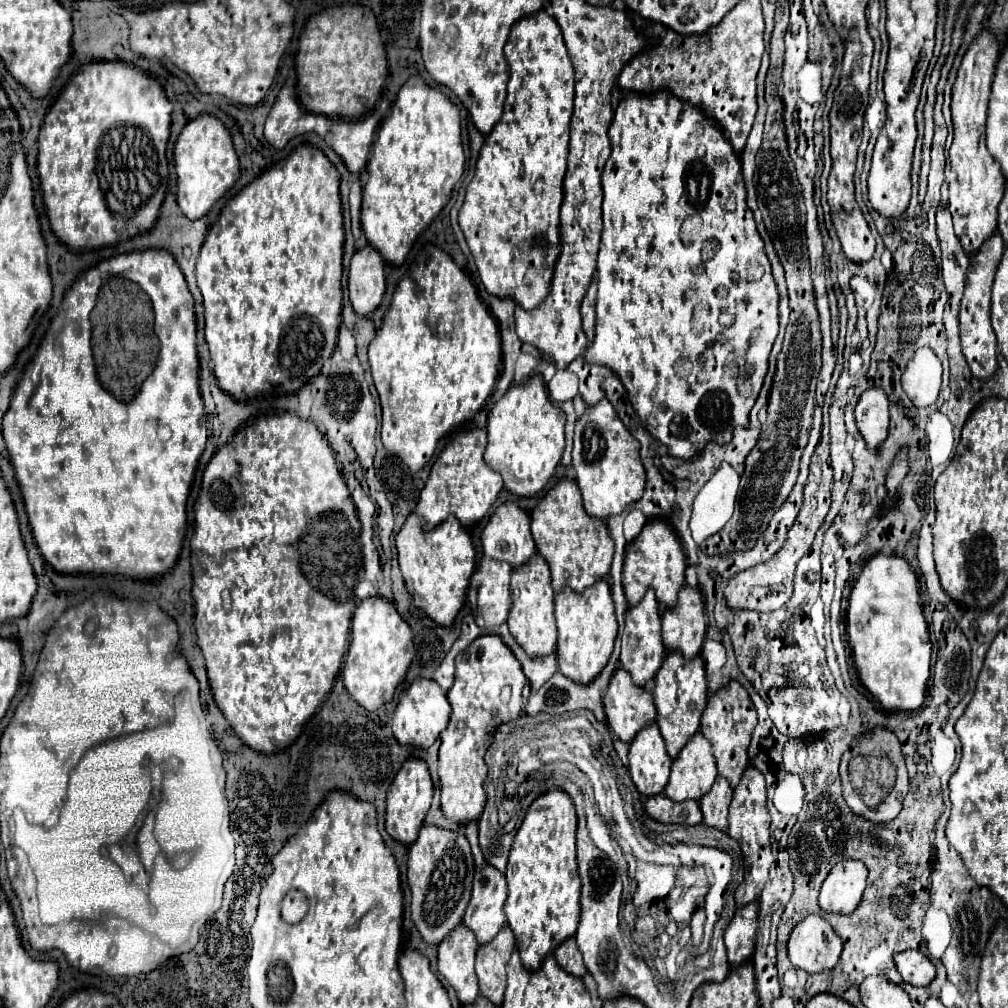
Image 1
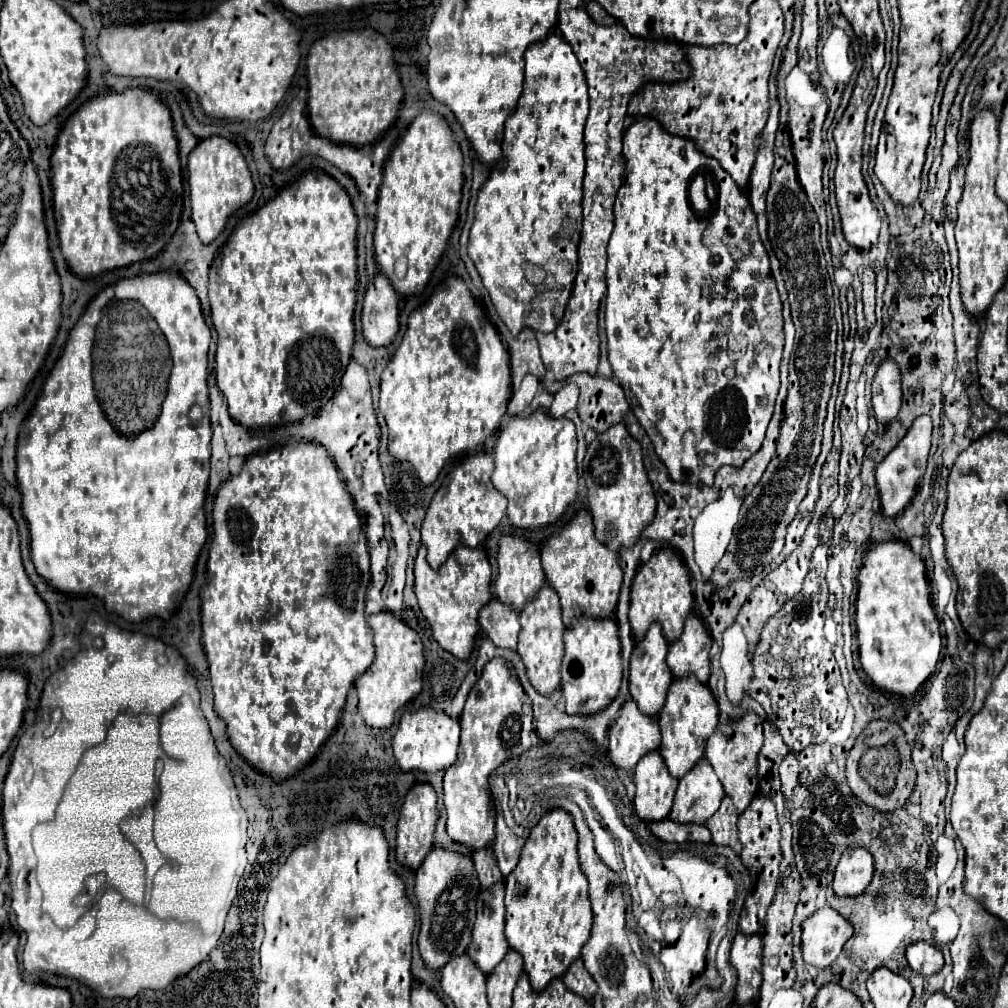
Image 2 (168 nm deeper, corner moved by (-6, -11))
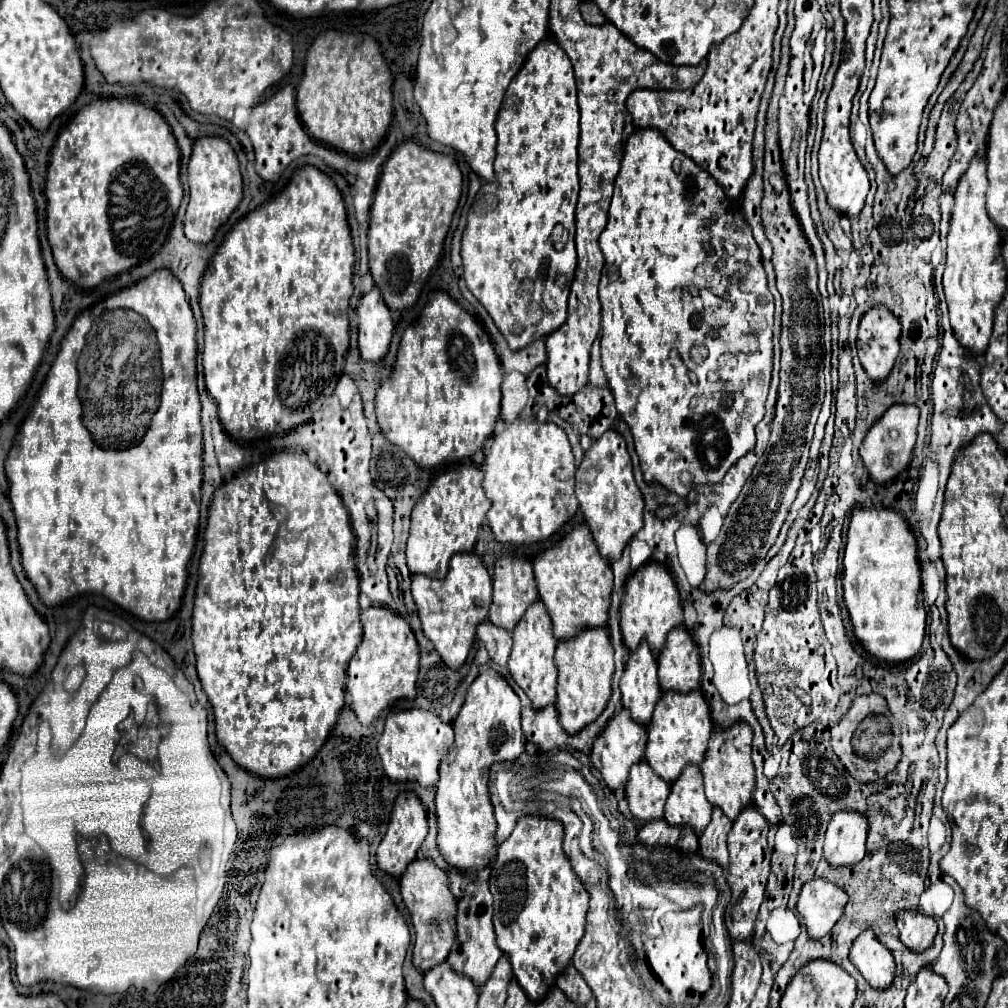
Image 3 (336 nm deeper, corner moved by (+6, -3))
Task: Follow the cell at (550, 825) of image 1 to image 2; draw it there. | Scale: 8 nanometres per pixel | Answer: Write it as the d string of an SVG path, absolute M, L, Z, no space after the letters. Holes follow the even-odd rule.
M562 808L550 810L540 818L532 828L530 836L524 842L520 862L504 880L506 884L506 938L512 950L522 954L524 970L530 978L536 992L544 990L552 978L562 976L568 970L568 964L580 956L582 946L590 938L592 928L592 908L588 900L588 882L578 866L578 834L572 824L572 816Z

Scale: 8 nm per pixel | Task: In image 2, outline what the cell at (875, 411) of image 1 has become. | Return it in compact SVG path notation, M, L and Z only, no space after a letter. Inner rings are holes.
M882 362L872 382L872 410L878 424L886 426L896 420L902 402L900 370L894 362Z

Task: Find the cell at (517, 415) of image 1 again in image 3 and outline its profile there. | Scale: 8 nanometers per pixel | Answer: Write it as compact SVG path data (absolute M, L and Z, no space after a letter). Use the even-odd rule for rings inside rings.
M514 420L484 446L484 492L492 502L488 524L496 542L530 546L560 532L578 512L574 494L574 454L566 432L552 424Z

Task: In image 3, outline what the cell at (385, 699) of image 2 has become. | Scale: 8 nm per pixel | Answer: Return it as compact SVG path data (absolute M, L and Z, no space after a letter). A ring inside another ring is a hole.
M374 608L362 612L362 642L348 666L348 680L346 692L352 700L352 710L356 712L362 724L372 724L378 714L394 700L416 696L416 678L418 678L418 642L414 632L410 630L408 622L388 610L388 608Z

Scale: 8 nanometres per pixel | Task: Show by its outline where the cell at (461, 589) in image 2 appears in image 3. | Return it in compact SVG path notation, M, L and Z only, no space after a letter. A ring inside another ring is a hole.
M472 552L456 554L444 580L412 576L412 596L416 600L426 638L434 644L448 668L460 668L474 644L476 626L488 618L488 608L492 604L492 578L484 562Z

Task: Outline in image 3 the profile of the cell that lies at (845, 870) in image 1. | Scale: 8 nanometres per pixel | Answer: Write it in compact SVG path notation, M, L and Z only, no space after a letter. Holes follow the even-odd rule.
M838 810L828 822L824 836L824 858L832 866L854 866L866 854L868 820L862 812Z

